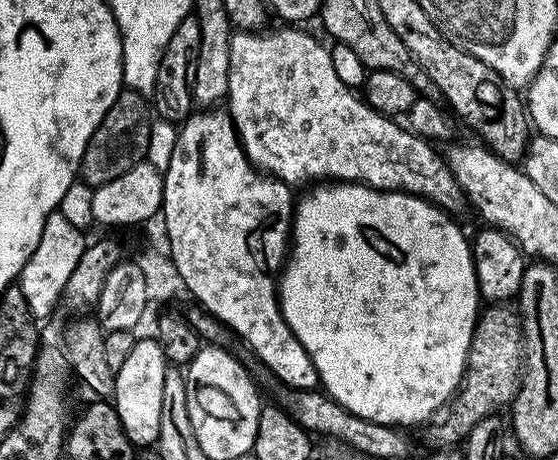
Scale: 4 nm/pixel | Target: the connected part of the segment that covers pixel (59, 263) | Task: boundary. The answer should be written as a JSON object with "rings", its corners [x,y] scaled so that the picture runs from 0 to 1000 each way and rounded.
{"rings":[[[102,457],[86,467],[72,526],[45,572],[32,607],[32,622],[43,637],[52,676],[68,698],[79,698],[99,683],[115,620],[120,617],[122,602],[136,585],[136,576],[143,572],[143,559],[149,557],[158,535],[149,507],[113,463]]]}

